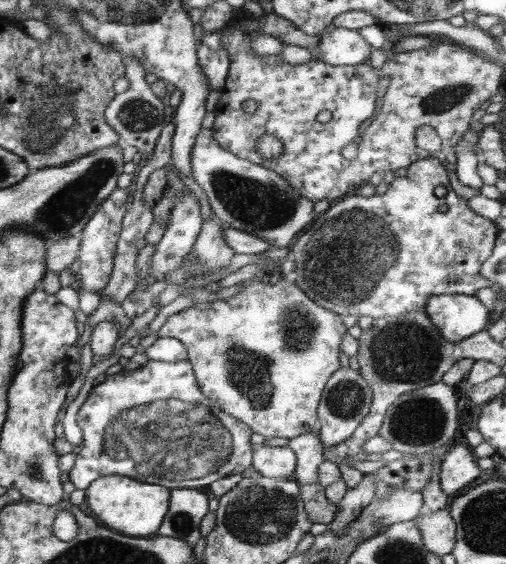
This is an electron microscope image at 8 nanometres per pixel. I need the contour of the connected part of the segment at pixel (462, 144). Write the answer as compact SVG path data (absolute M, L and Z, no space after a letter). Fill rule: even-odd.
M468 129L462 139L455 145L456 154L456 176L458 180L472 188L479 189L484 184L477 172L478 162L481 156L474 153L474 144L478 142L478 133L474 129Z

